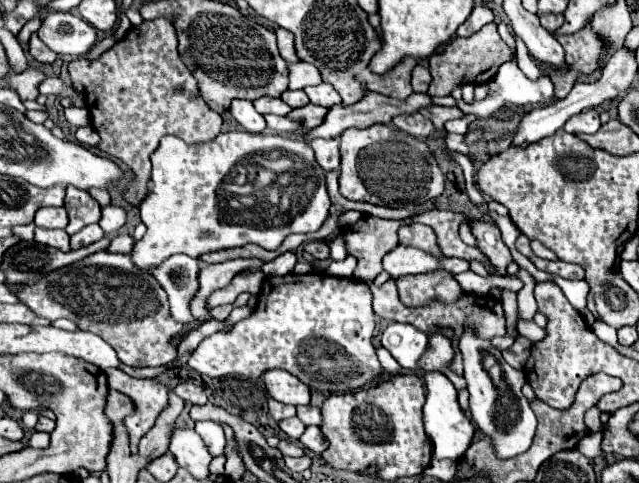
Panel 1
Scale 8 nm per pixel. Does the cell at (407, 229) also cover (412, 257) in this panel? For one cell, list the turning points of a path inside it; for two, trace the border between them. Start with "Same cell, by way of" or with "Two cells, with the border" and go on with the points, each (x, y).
Two cells, with the border (399, 245), (411, 246), (414, 248), (427, 250), (433, 253), (433, 255), (443, 257)

